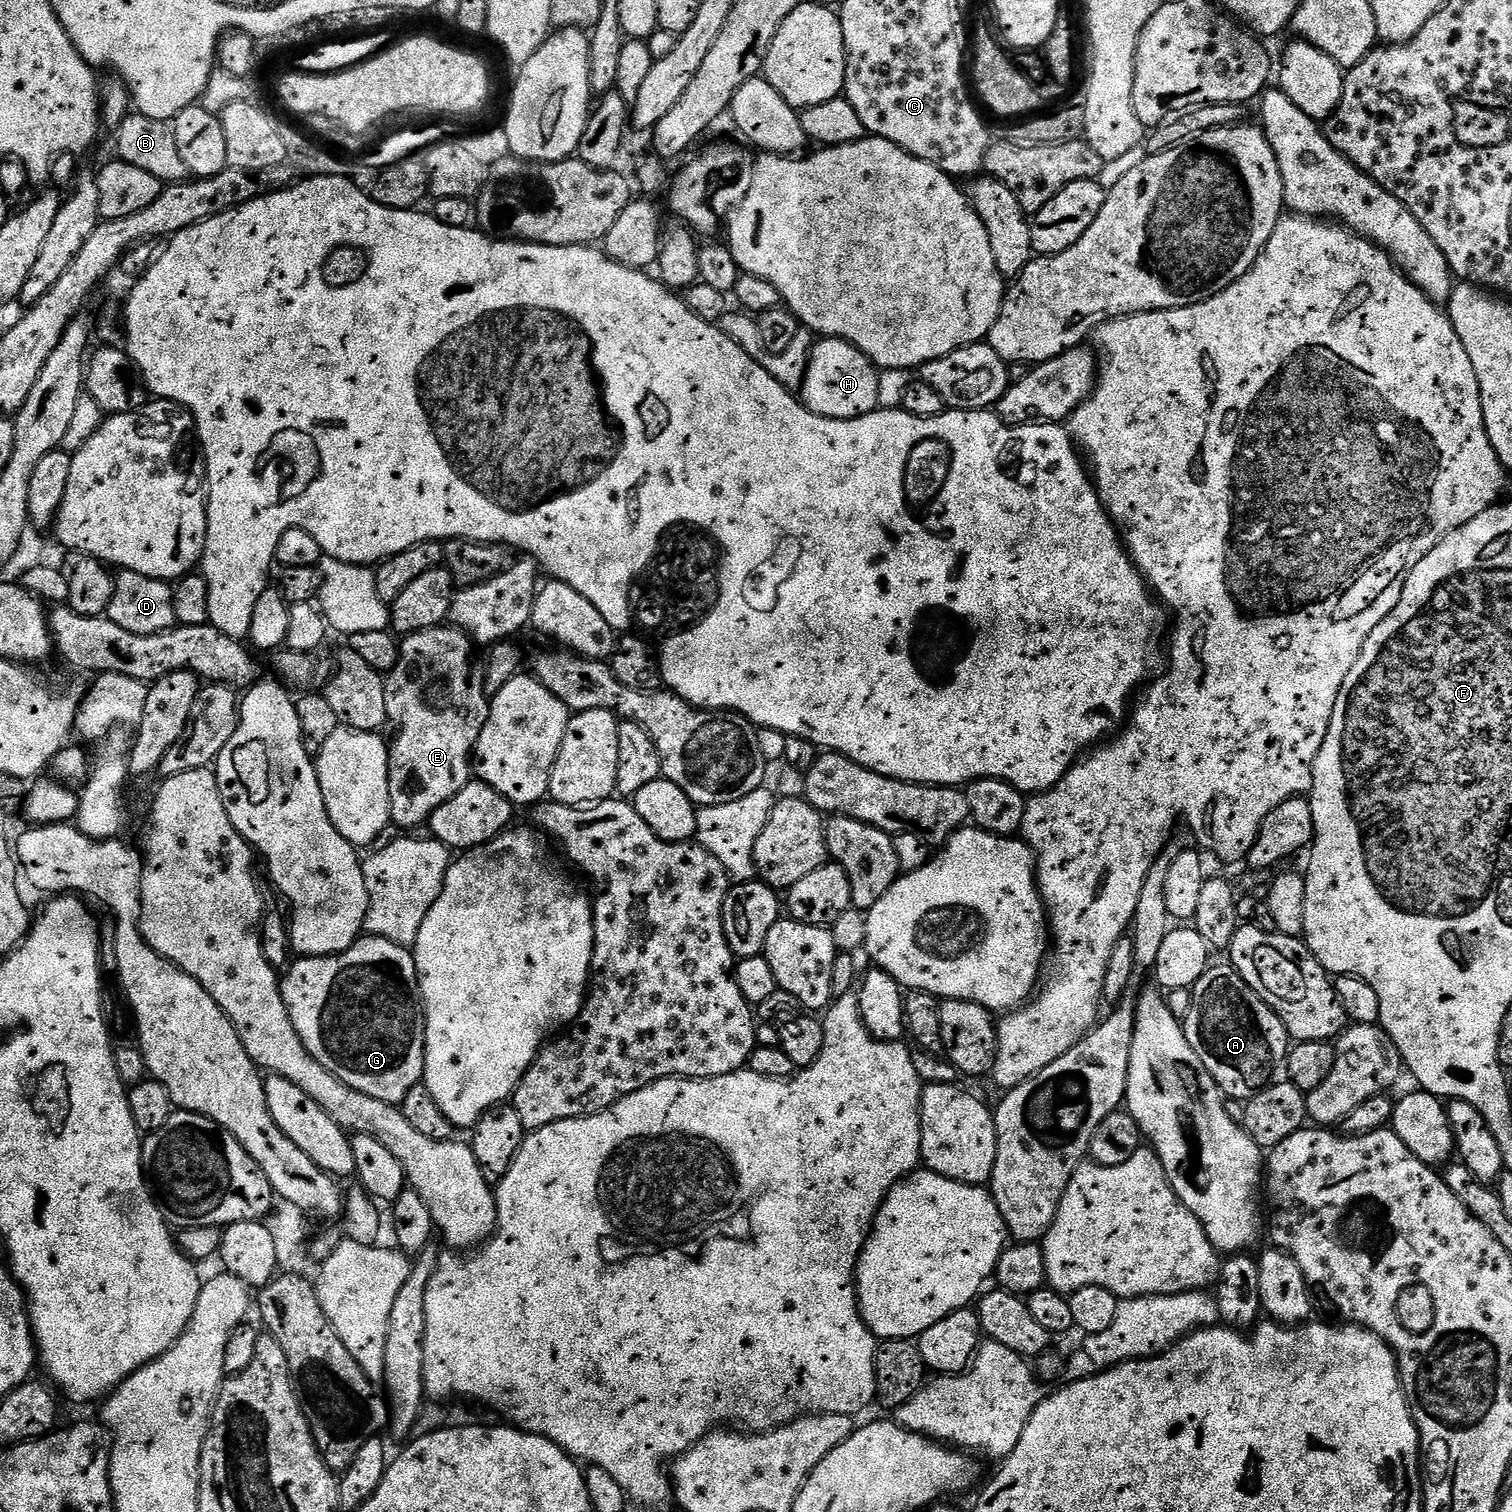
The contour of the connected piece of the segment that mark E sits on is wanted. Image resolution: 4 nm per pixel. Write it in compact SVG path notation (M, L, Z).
M455 626L427 628L400 640L400 657L394 670L387 673L386 714L392 728L388 750L388 781L390 782L390 814L392 824L400 828L427 825L434 810L442 802L450 802L474 776L473 756L482 726L486 726L489 693L484 691L484 673L472 661L474 641Z

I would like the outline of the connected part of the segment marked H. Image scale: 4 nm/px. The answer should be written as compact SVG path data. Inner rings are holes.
M819 339L809 353L806 378L800 389L804 406L831 420L849 420L875 411L880 403L879 371L861 351L842 339Z

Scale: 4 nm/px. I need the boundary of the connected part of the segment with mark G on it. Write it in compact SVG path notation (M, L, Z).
M365 935L363 938L351 944L344 952L339 952L337 956L300 956L293 959L287 971L283 973L280 980L280 993L286 1002L286 1010L290 1014L290 1022L294 1022L294 1030L298 1038L306 1046L306 1050L330 1074L342 1078L346 1086L354 1086L362 1094L370 1094L370 1098L382 1098L382 1102L399 1106L406 1094L415 1084L421 1083L424 1079L424 1006L420 998L420 983L416 973L415 955L407 947L395 944L385 937Z

